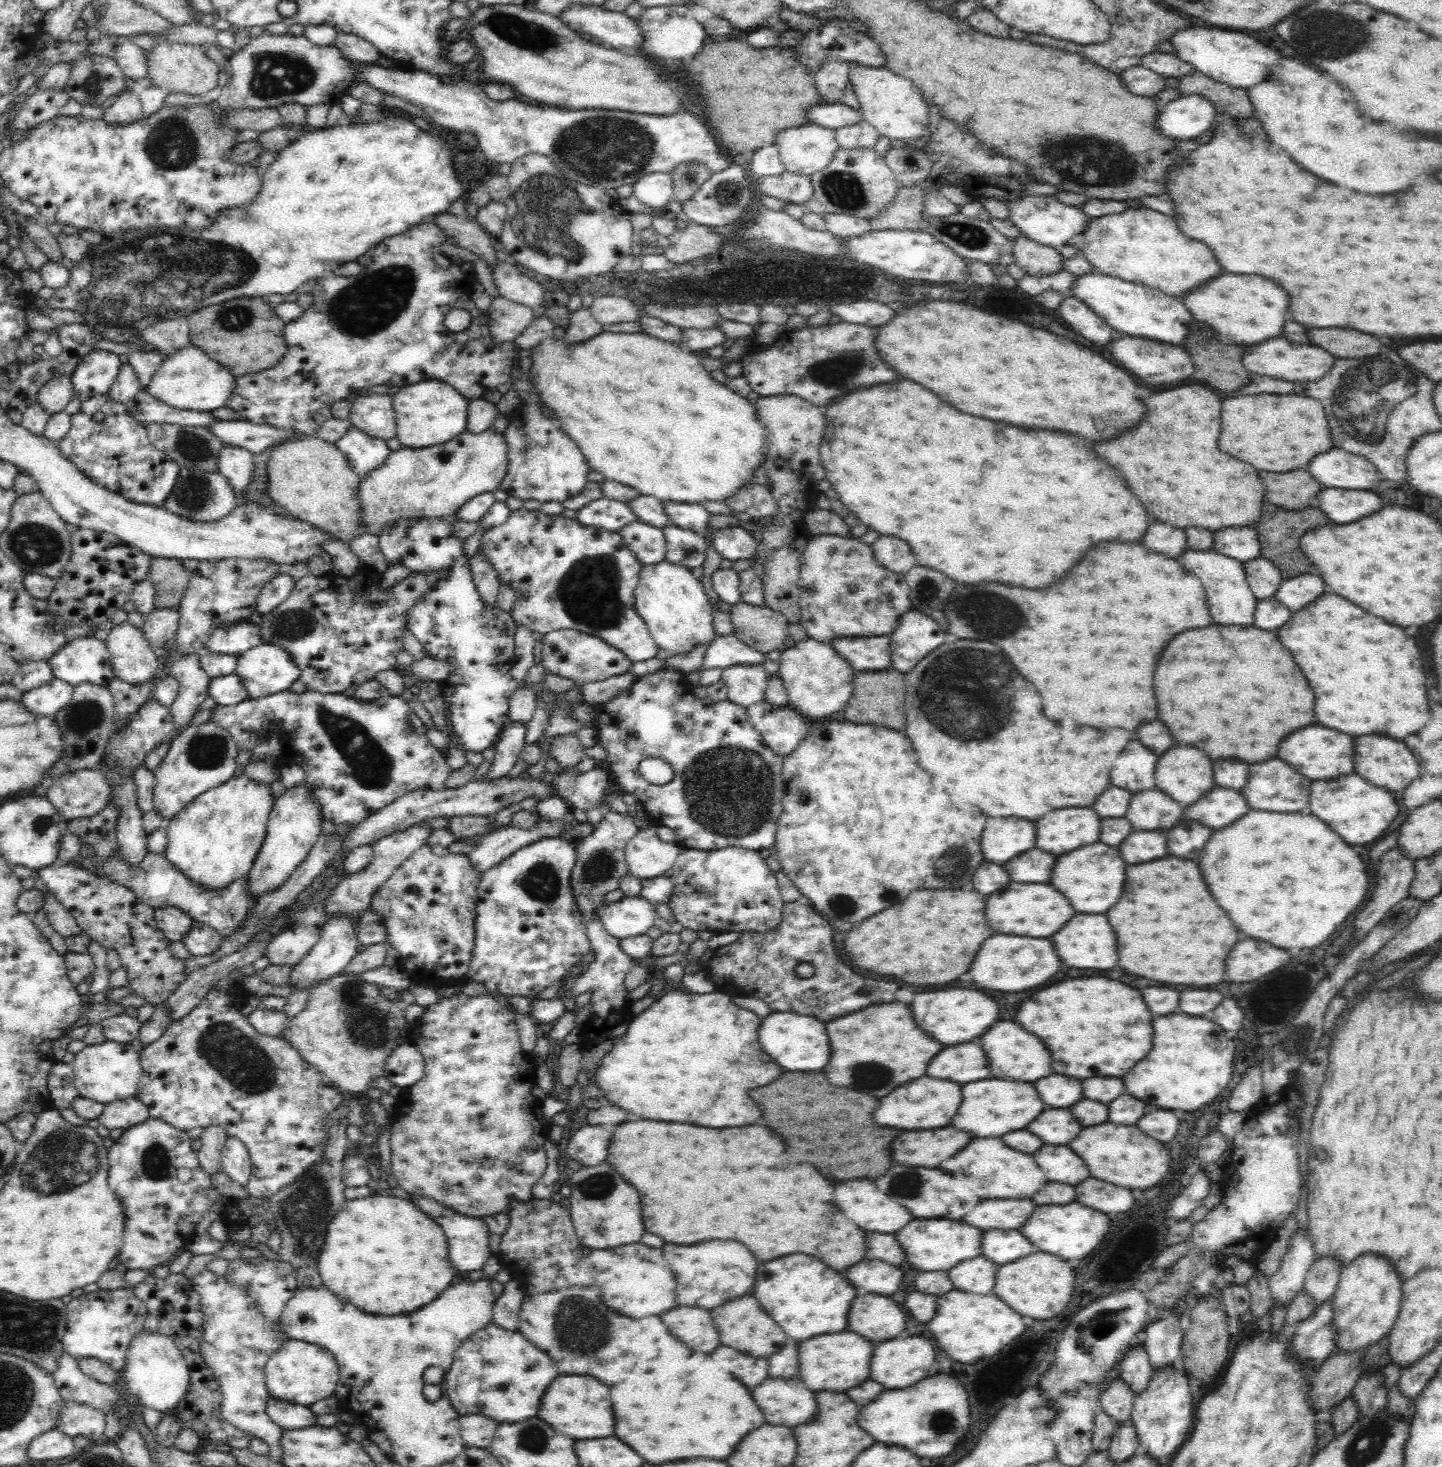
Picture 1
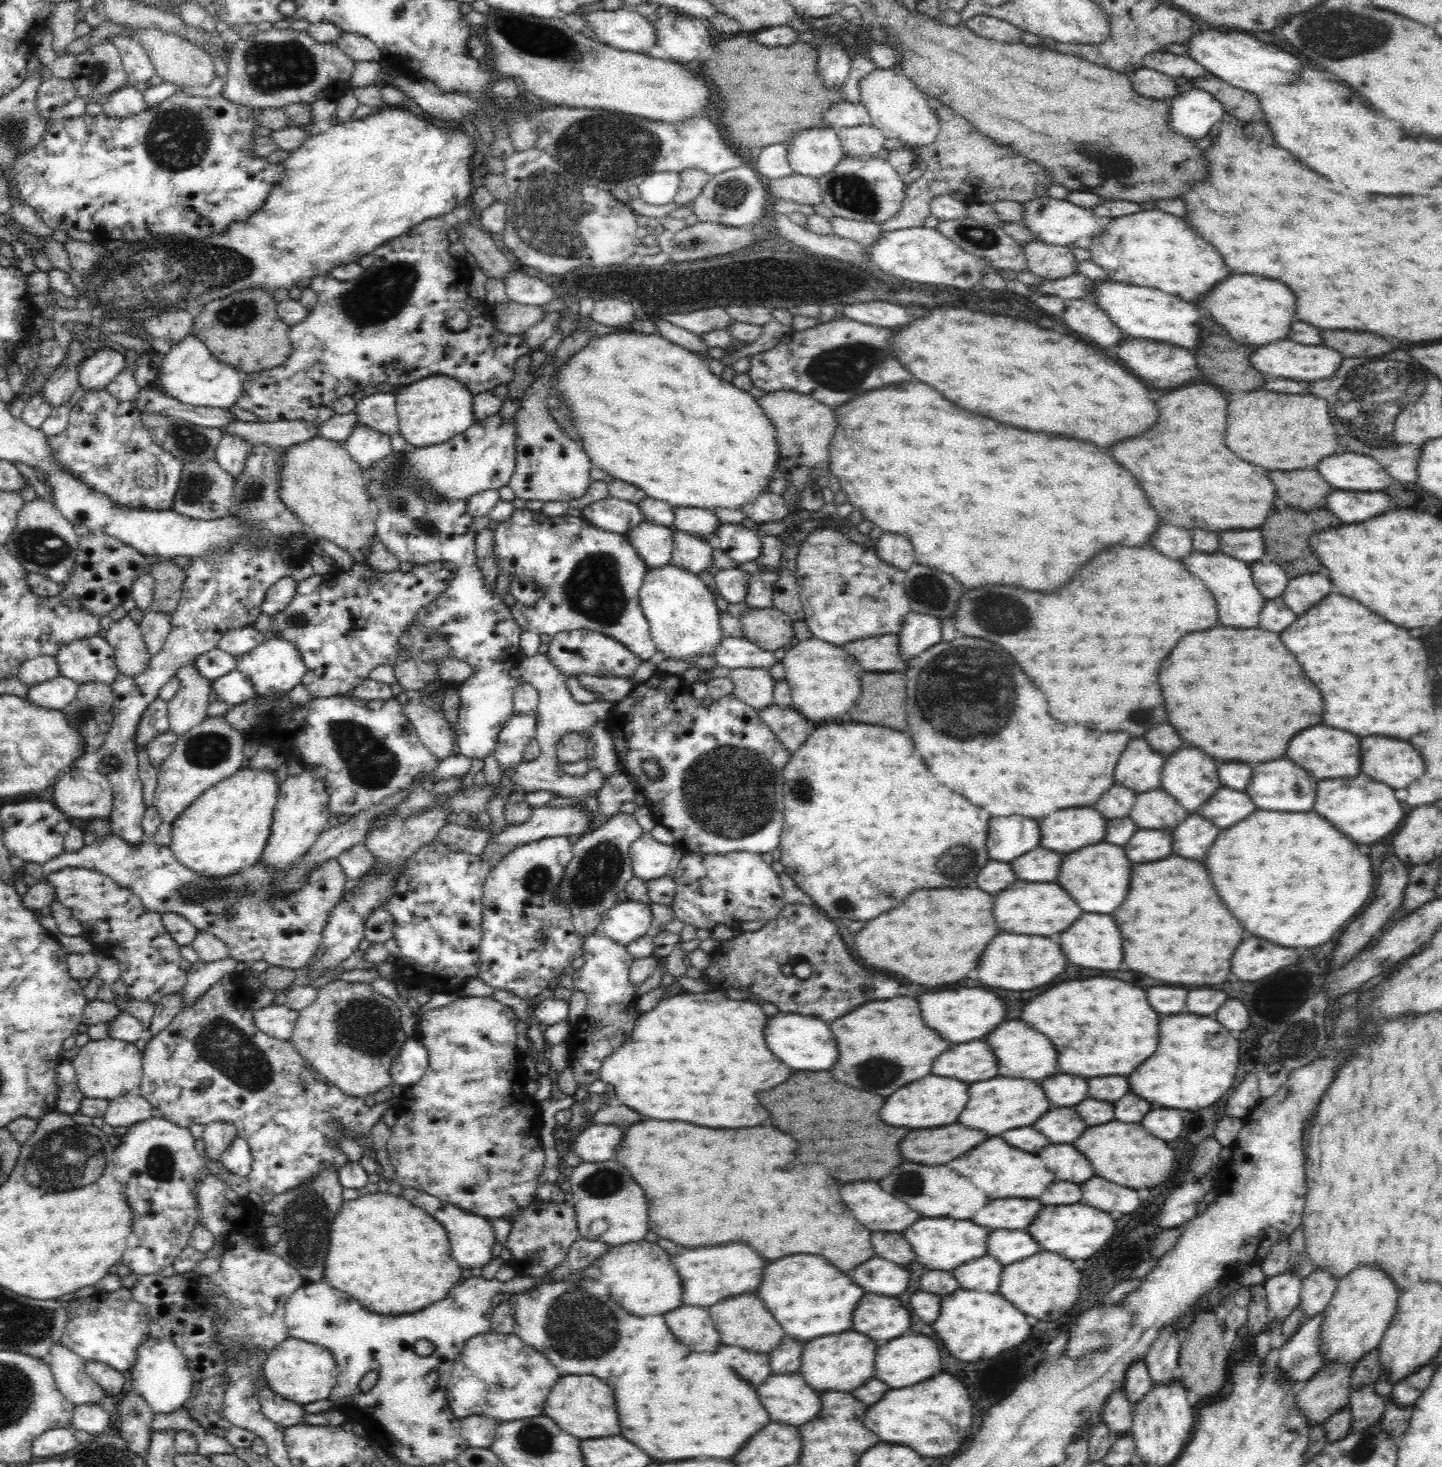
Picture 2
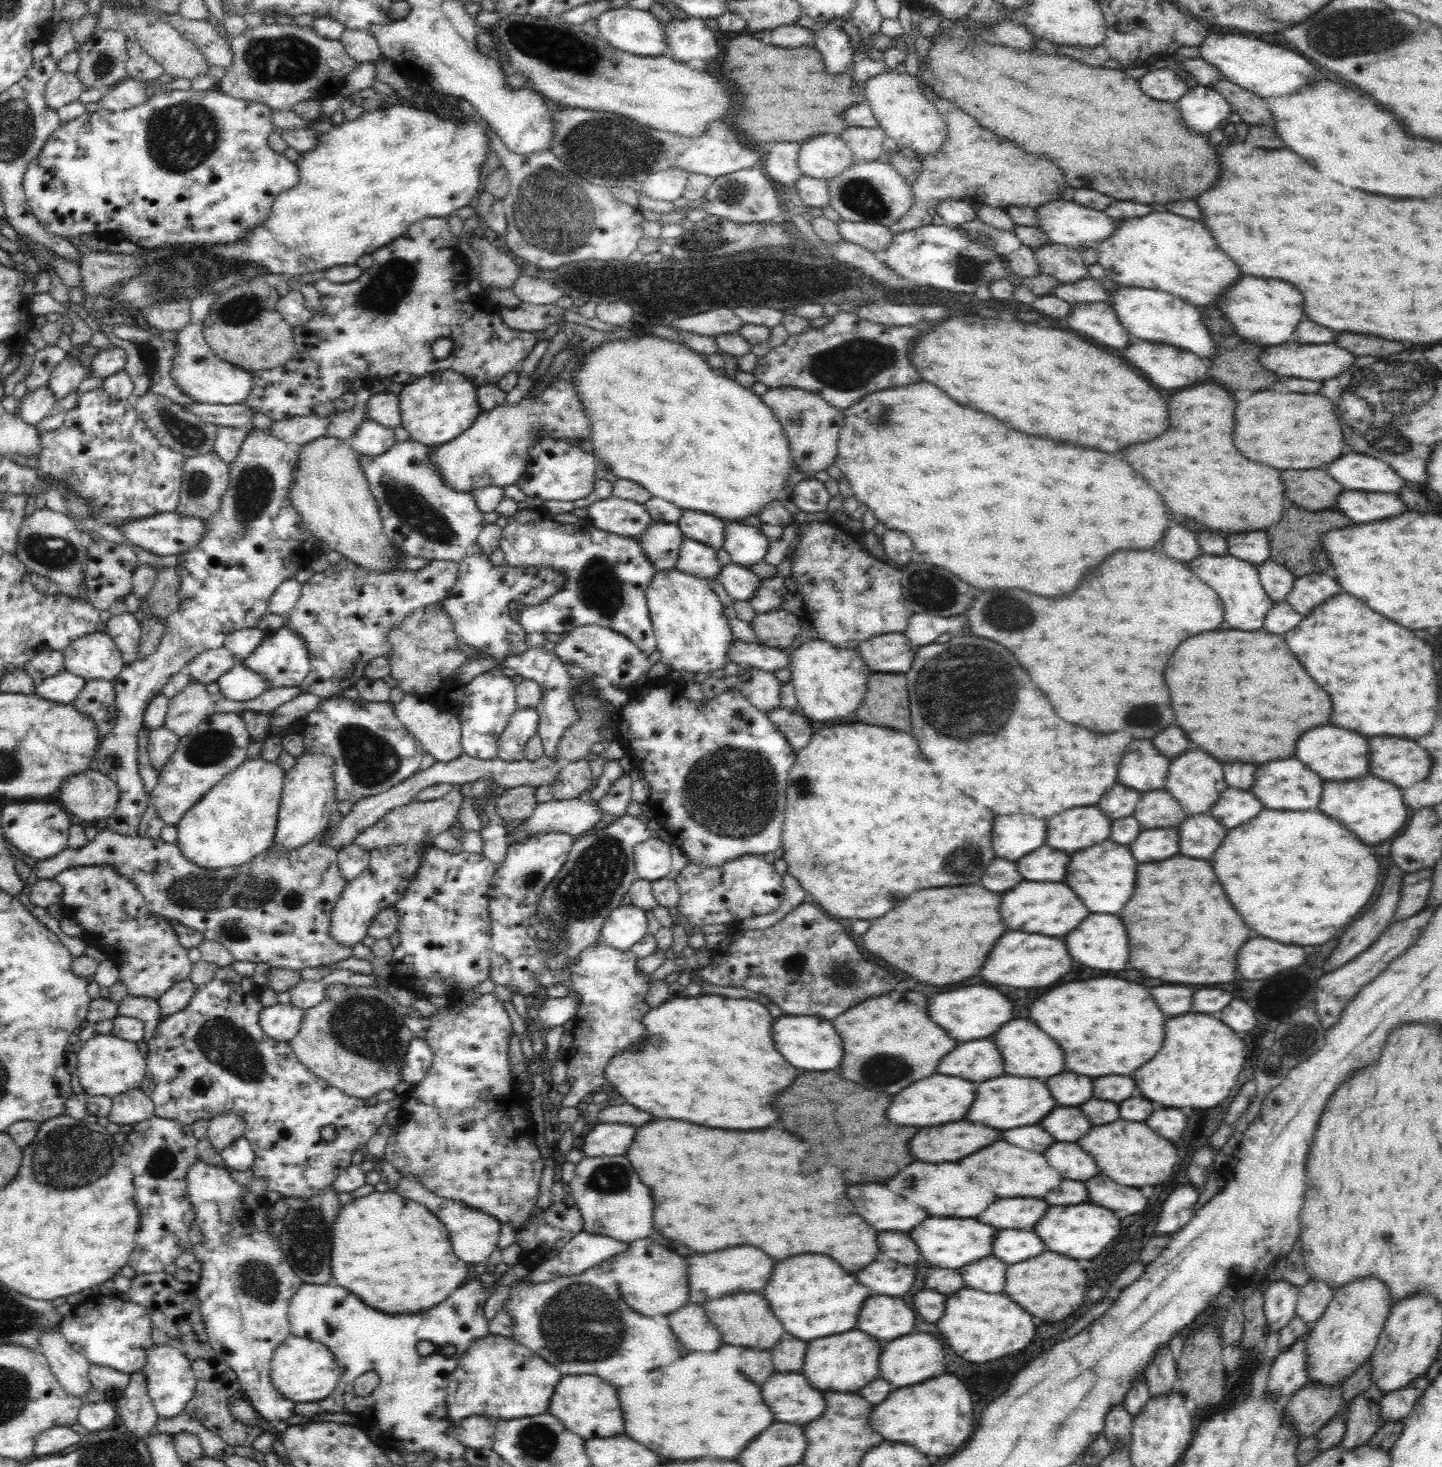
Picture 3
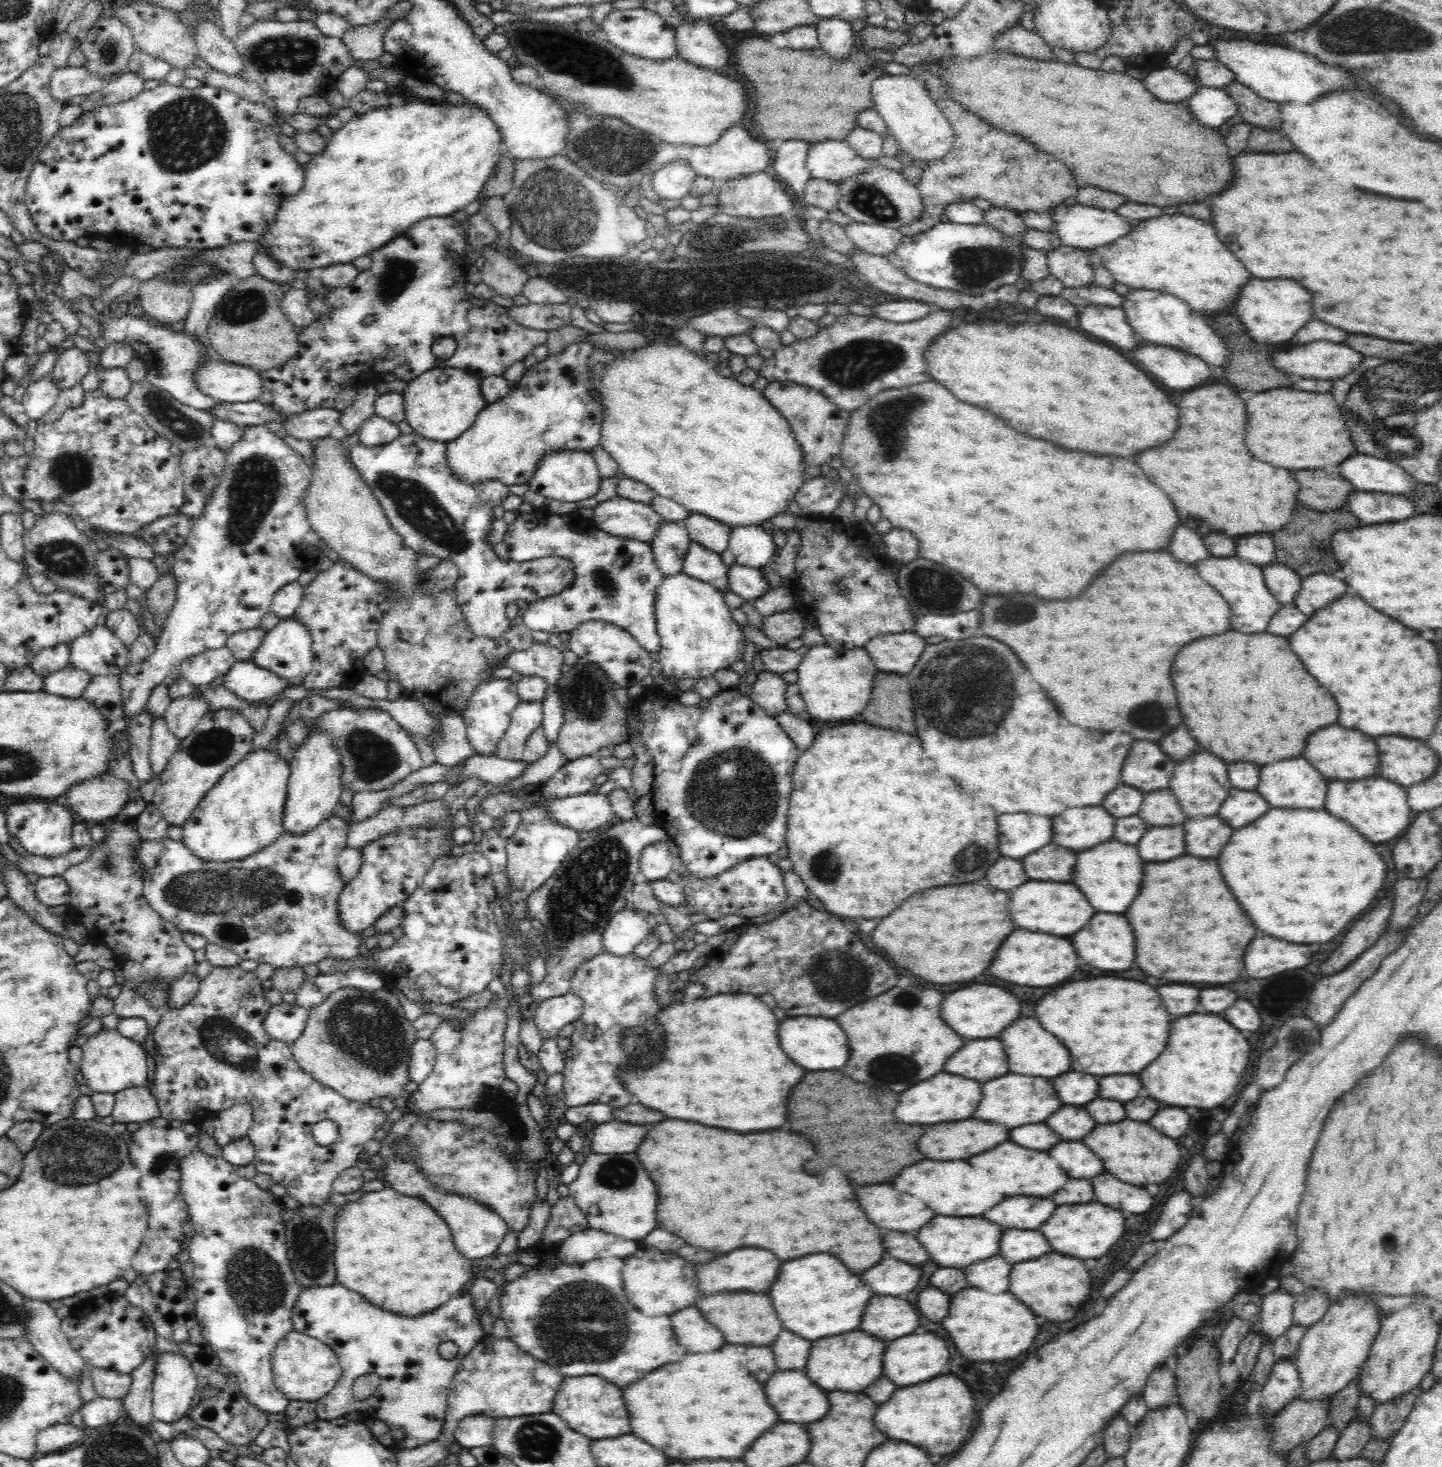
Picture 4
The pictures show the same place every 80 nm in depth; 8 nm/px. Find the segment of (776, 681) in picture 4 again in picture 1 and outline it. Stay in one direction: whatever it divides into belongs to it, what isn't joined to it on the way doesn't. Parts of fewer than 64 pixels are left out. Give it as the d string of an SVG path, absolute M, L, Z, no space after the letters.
M737 664L721 670L728 701L746 707L764 698L766 671L761 664Z

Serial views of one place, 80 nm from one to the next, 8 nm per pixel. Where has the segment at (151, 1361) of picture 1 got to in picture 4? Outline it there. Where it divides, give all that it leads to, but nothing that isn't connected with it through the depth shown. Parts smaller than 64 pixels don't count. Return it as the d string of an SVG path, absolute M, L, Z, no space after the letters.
M155 1352L151 1395L154 1420L176 1422L187 1414L198 1380L191 1363L182 1354Z

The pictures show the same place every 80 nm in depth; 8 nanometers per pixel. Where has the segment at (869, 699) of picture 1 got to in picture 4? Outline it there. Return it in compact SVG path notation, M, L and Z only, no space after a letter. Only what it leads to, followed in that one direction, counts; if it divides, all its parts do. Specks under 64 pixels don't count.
M877 671L872 678L868 704L860 710L862 722L872 726L896 726L896 730L914 732L914 696L907 675Z

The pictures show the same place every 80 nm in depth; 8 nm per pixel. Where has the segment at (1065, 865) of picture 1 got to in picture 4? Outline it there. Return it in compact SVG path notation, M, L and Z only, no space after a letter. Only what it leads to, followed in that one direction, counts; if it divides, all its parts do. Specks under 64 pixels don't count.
M1108 840L1100 846L1094 846L1092 850L1076 854L1076 868L1072 874L1072 882L1088 898L1088 902L1096 912L1122 914L1126 906L1132 902L1132 898L1138 894L1140 880L1142 880L1142 860L1136 852L1136 846Z

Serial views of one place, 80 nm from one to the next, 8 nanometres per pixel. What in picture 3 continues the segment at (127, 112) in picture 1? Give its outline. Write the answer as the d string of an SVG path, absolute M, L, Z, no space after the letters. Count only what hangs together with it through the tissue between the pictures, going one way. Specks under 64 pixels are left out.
M126 78L104 91L103 97L99 101L99 108L118 112L140 106L147 98L145 86L146 84Z

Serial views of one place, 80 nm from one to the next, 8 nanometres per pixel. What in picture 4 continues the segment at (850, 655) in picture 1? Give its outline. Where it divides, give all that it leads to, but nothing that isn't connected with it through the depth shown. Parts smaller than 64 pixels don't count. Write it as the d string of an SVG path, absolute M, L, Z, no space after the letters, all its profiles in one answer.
M910 631L876 636L868 640L862 649L868 653L876 670L907 675L916 665L924 646L924 639Z

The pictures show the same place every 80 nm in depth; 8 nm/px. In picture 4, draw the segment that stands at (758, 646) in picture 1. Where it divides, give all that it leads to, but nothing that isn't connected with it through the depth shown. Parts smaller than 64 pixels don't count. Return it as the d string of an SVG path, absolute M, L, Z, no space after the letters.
M786 610L762 618L760 631L776 646L784 647L790 640L800 637L804 628L799 610Z

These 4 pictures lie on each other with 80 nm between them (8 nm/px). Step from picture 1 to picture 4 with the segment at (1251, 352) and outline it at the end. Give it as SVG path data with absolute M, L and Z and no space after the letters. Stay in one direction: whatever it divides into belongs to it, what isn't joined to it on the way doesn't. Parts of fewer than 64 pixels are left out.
M1324 340L1309 342L1304 346L1292 346L1290 350L1277 350L1271 356L1274 356L1274 367L1287 375L1321 381L1343 378L1364 357L1348 346Z

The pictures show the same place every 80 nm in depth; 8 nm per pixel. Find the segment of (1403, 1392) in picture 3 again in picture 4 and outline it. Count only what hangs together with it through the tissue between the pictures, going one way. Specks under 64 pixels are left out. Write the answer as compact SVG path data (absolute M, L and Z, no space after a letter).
M1419 1385L1398 1399L1377 1404L1373 1414L1368 1419L1370 1427L1372 1427L1372 1439L1396 1435L1405 1424L1406 1418L1411 1414L1415 1401L1423 1392Z

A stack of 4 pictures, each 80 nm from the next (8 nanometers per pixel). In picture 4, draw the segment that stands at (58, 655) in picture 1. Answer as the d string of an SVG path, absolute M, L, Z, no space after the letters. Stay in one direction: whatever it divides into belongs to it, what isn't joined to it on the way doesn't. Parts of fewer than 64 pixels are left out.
M95 626L68 645L68 662L90 676L119 675L129 663L129 650L106 626Z

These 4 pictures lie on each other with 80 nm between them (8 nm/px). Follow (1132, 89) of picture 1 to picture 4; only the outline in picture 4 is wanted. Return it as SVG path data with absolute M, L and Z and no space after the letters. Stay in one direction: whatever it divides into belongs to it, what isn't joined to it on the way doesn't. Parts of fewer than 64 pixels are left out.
M1162 64L1154 66L1145 76L1144 87L1160 102L1177 103L1190 98L1200 84L1187 73L1180 73L1175 68Z

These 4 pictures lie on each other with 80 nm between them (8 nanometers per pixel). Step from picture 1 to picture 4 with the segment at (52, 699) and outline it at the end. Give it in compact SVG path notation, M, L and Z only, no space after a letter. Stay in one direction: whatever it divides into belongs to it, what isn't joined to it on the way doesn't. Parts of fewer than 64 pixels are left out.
M68 665L66 668L43 677L42 691L56 697L77 699L90 683L91 676L82 669Z

